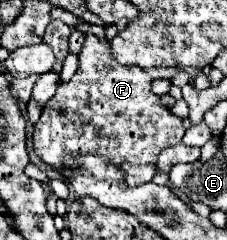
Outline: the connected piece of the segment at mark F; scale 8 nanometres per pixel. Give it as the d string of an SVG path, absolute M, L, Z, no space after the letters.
M88 32L88 40L84 42L78 58L80 58L80 64L76 74L72 76L70 82L62 82L58 86L54 98L48 100L48 104L40 114L40 120L34 124L32 140L34 140L36 156L48 166L52 166L54 170L62 170L66 156L96 154L112 162L120 172L124 172L124 184L128 188L150 182L156 170L156 156L164 148L174 146L182 140L184 136L182 120L174 116L170 108L166 108L160 102L160 96L156 96L150 90L152 76L148 76L148 72L144 72L140 66L118 64L106 40L98 40L94 38L94 34Z

